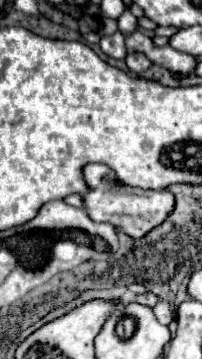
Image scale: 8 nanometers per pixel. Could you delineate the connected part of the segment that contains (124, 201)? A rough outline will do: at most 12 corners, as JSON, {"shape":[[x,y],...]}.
{"shape":[[88,164],[84,208],[142,238],[172,212],[168,190],[120,186]]}

